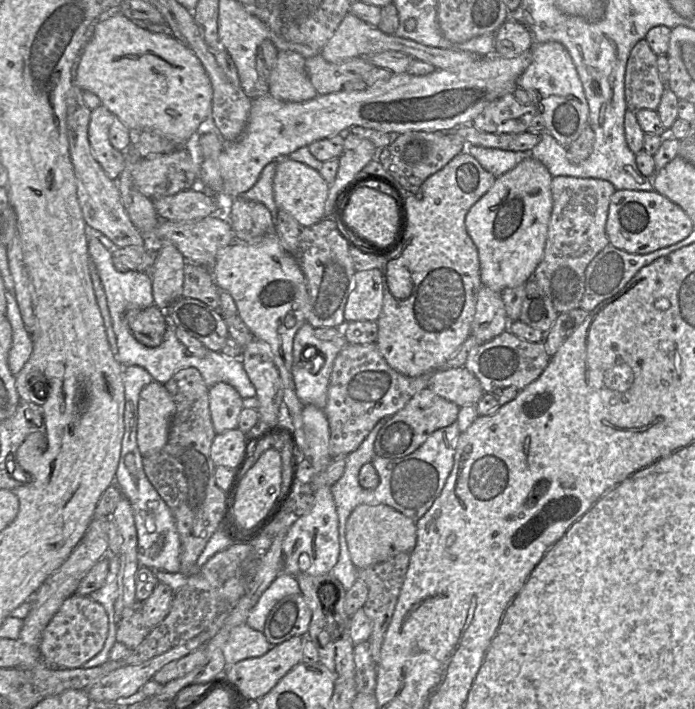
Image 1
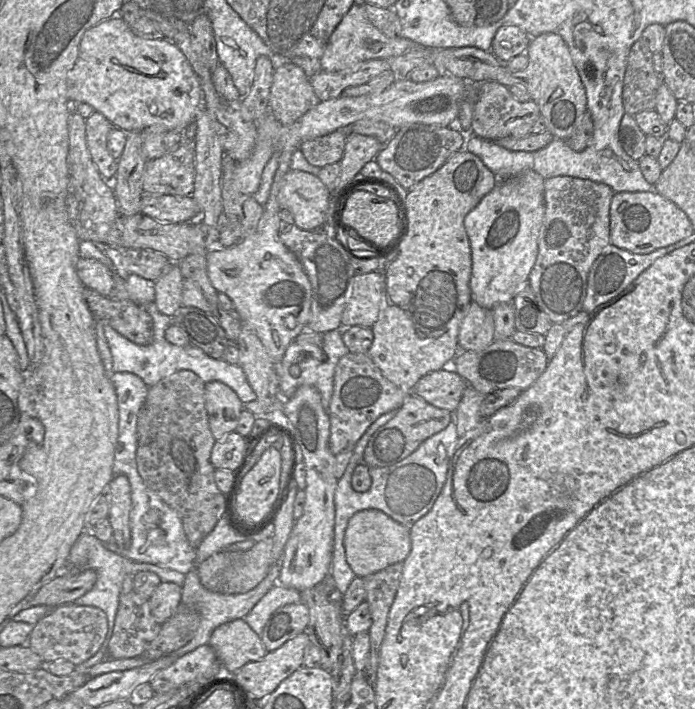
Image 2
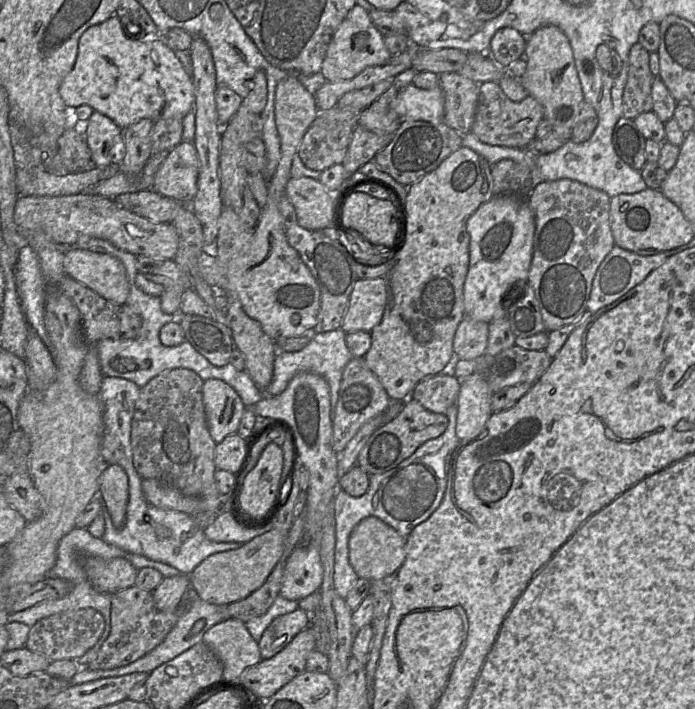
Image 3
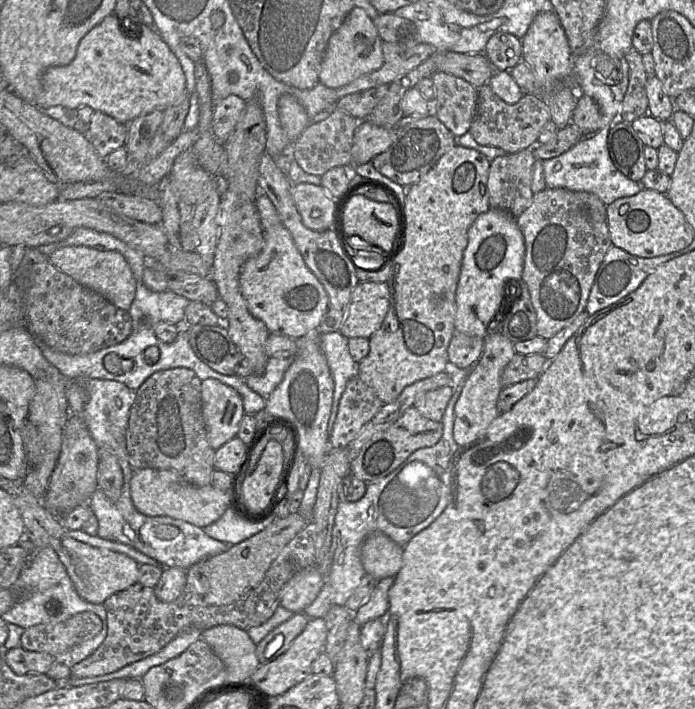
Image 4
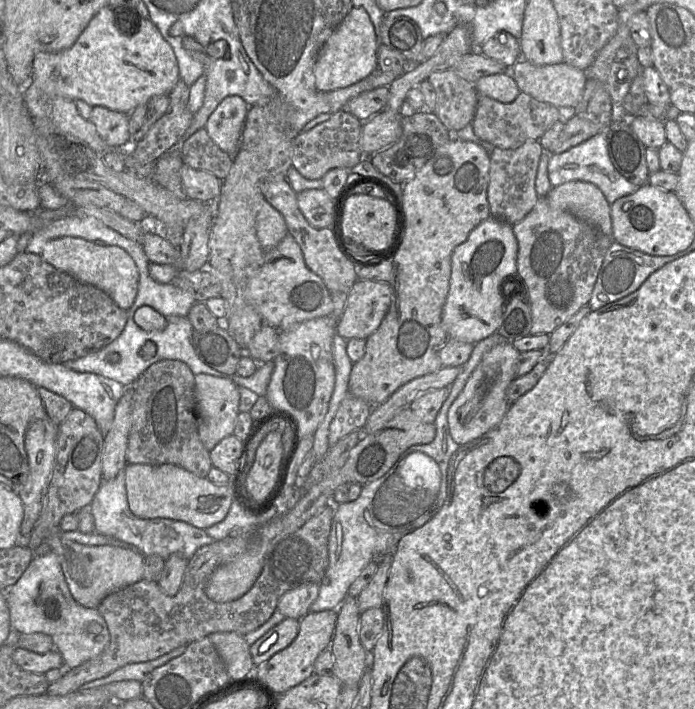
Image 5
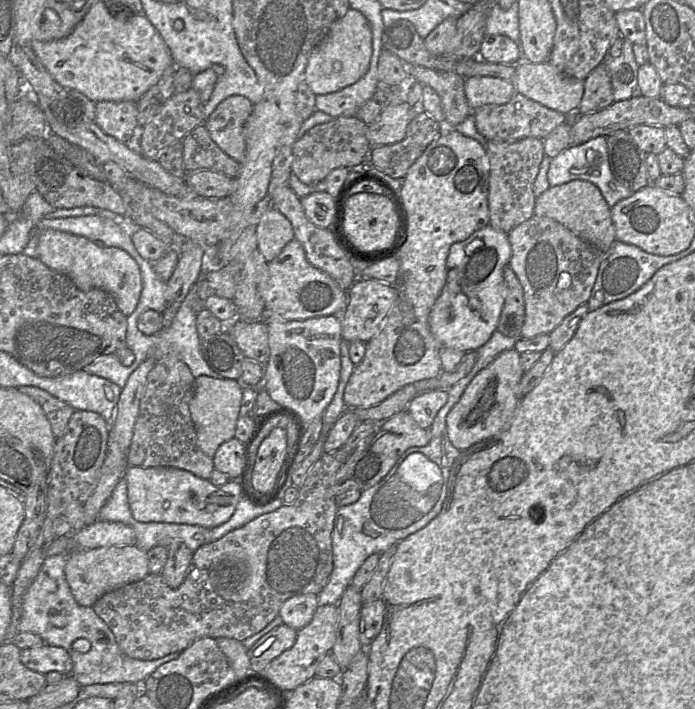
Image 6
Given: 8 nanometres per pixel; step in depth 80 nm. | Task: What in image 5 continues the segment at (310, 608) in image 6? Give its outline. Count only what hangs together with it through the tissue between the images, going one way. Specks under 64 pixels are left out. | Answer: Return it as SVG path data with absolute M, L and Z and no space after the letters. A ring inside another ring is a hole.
M307 583L287 591L278 601L277 609L286 618L301 619L309 612L319 594L319 583Z

